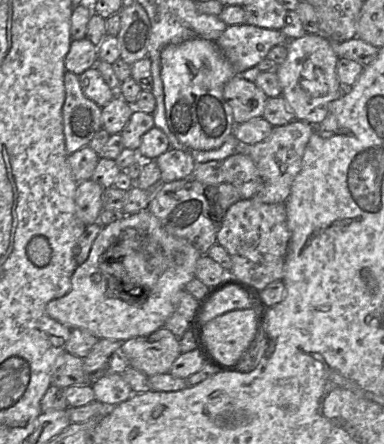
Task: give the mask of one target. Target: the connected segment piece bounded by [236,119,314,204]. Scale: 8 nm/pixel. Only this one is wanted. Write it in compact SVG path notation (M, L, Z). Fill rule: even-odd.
M301 120L274 126L270 135L256 144L239 143L236 153L249 156L258 170L261 179L261 189L254 199L268 204L285 203L291 190L291 185L302 166L302 158L306 145L314 130L314 125Z

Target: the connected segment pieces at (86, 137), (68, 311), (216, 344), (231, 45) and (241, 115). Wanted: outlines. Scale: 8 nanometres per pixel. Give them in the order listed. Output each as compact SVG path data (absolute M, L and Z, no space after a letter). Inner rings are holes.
M66 70L65 101L62 108L67 155L87 146L102 128L102 108L85 96L79 76Z
M149 210L125 215L101 227L87 259L72 274L70 291L48 302L46 313L71 330L80 328L98 339L123 342L148 336L164 327L178 303L178 294L195 278L195 267L200 256L189 241L169 234ZM146 262L156 268L156 281L152 289L143 285Z
M234 310L204 323L197 337L203 351L215 362L235 364L258 332L256 311Z
M241 24L228 26L215 42L236 73L240 74L257 66L272 47L286 44L288 40L280 30Z
M235 75L225 84L223 96L232 108L235 124L263 117L268 96L254 82Z

